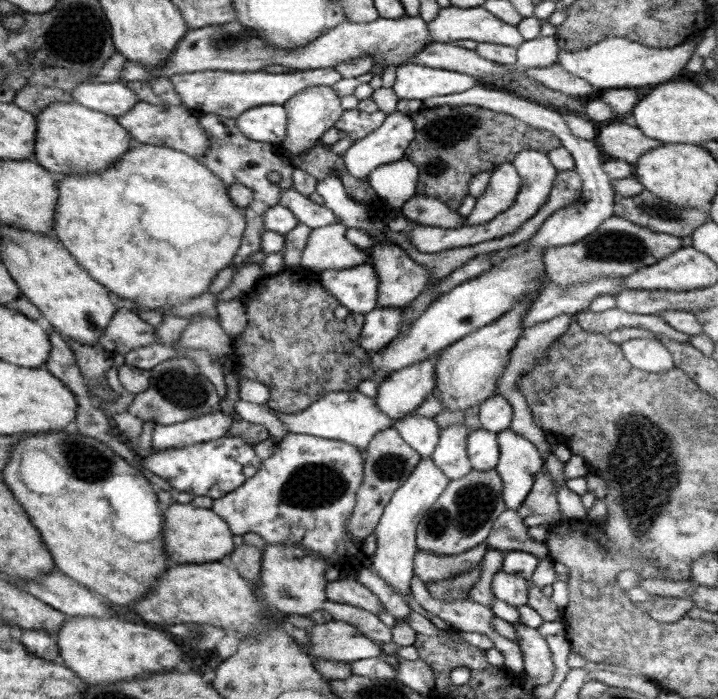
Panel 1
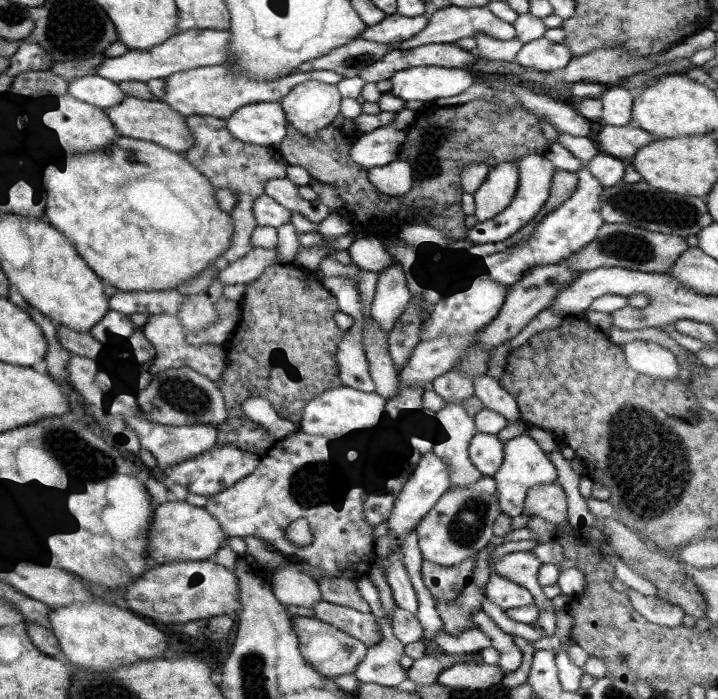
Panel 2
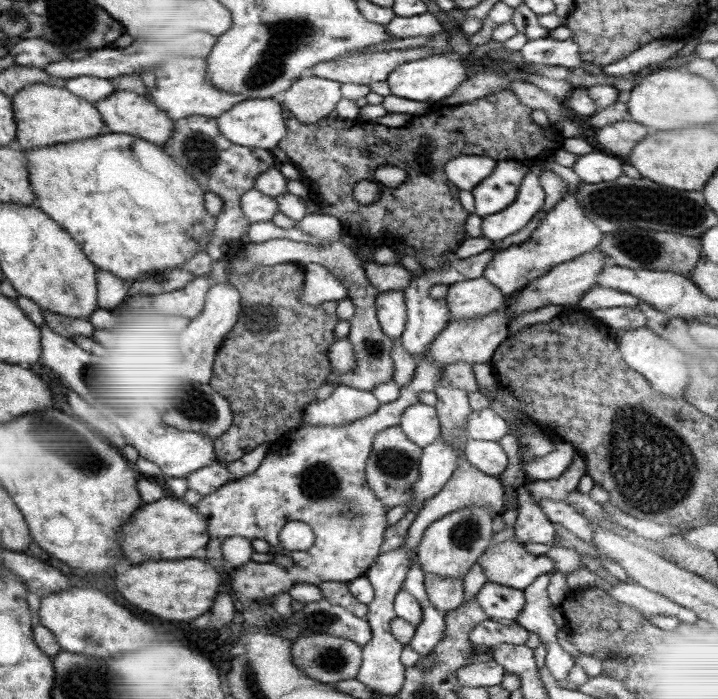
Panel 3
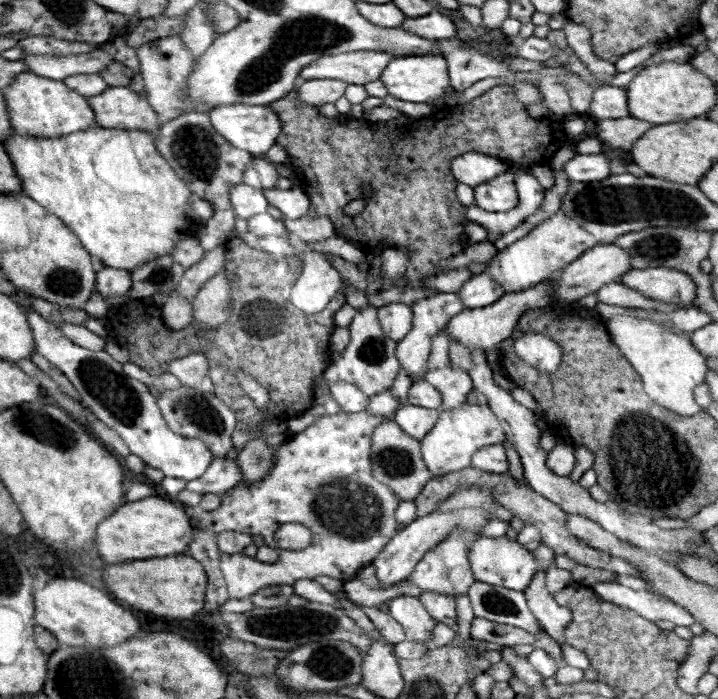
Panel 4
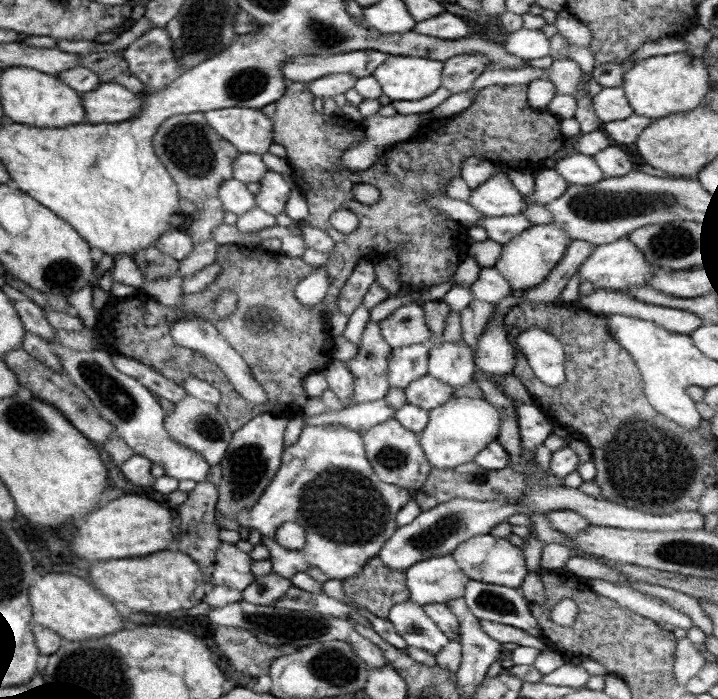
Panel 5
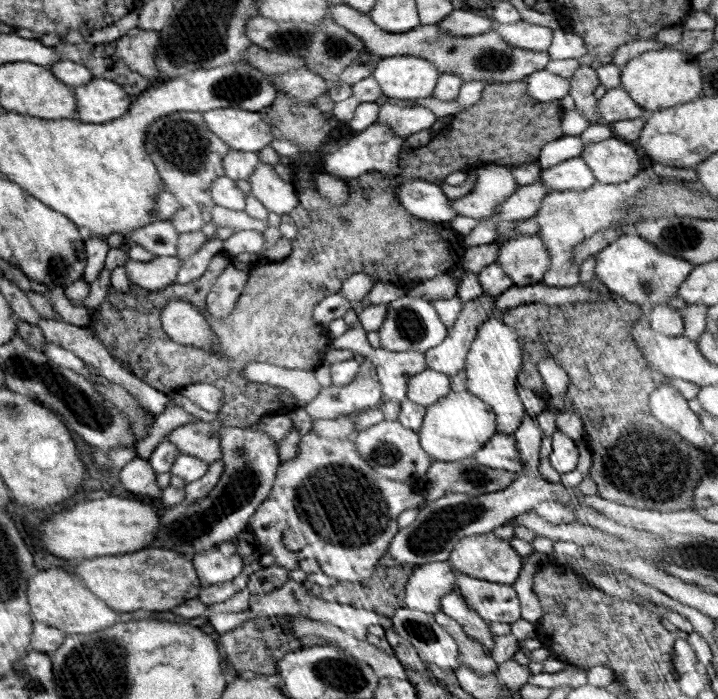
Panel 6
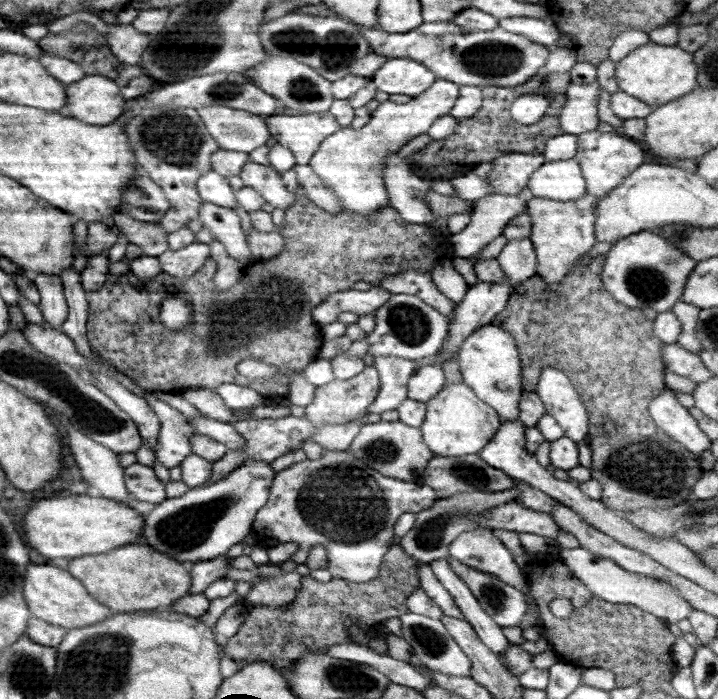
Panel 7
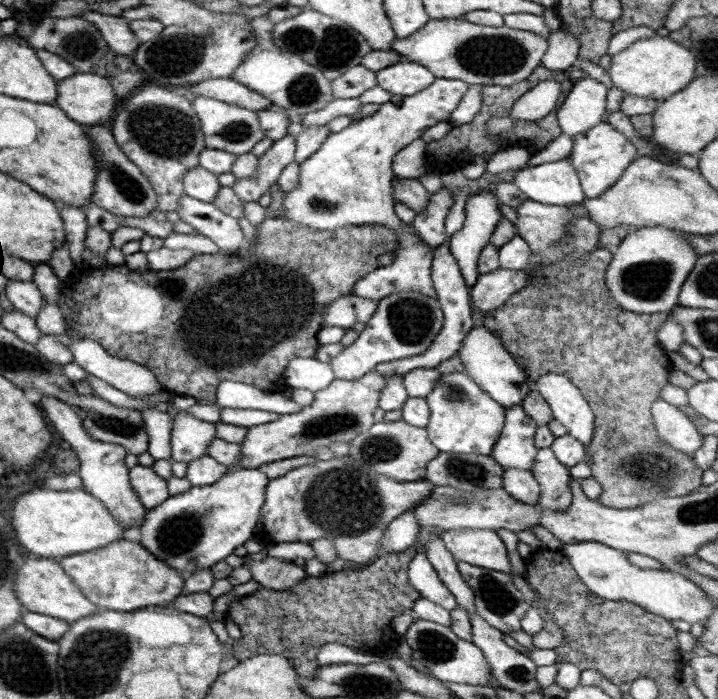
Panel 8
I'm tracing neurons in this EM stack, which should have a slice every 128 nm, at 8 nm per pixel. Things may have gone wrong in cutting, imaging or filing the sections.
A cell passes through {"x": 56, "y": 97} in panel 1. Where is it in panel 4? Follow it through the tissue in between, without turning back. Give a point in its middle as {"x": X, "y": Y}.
{"x": 0, "y": 72}

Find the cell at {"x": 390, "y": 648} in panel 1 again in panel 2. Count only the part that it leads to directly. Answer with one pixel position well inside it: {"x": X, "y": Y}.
{"x": 362, "y": 626}

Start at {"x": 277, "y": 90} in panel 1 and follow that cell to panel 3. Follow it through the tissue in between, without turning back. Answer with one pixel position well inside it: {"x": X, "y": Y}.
{"x": 181, "y": 90}

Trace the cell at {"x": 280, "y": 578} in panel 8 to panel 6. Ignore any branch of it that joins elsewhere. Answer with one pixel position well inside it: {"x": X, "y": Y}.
{"x": 291, "y": 599}

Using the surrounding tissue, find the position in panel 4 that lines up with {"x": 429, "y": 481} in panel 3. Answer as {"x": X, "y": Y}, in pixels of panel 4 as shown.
{"x": 429, "y": 481}

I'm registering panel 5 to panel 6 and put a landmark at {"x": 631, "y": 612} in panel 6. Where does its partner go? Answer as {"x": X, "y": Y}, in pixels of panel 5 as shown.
{"x": 631, "y": 612}

